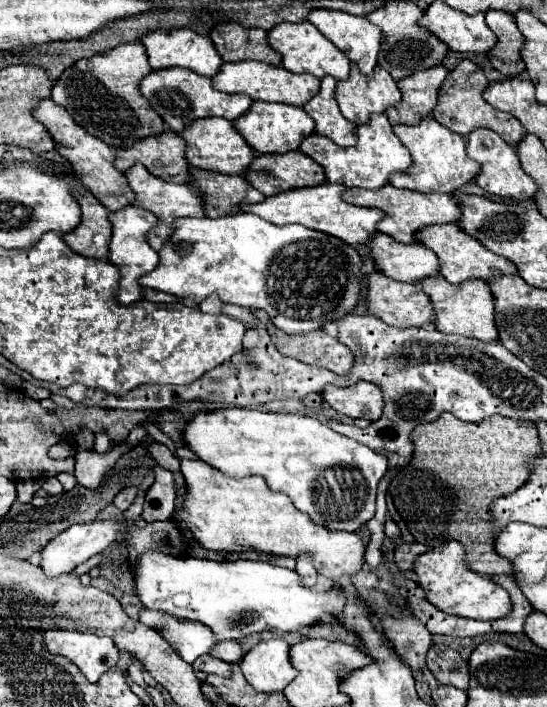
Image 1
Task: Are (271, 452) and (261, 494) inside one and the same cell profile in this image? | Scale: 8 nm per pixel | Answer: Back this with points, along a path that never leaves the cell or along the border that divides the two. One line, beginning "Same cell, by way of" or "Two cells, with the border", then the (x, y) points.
Two cells, with the border (226, 475), (236, 478), (260, 475), (266, 479), (268, 486), (274, 492), (286, 493), (291, 498), (296, 510), (298, 510)

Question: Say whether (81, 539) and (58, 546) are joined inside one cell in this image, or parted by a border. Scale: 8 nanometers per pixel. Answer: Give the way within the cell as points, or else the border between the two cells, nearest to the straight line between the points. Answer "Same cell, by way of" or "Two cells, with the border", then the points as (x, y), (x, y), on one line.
Same cell, by way of (70, 544)

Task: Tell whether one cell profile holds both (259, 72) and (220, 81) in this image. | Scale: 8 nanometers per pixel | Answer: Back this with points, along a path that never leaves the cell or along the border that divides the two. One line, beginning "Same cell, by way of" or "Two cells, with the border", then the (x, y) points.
Same cell, by way of (240, 75)

